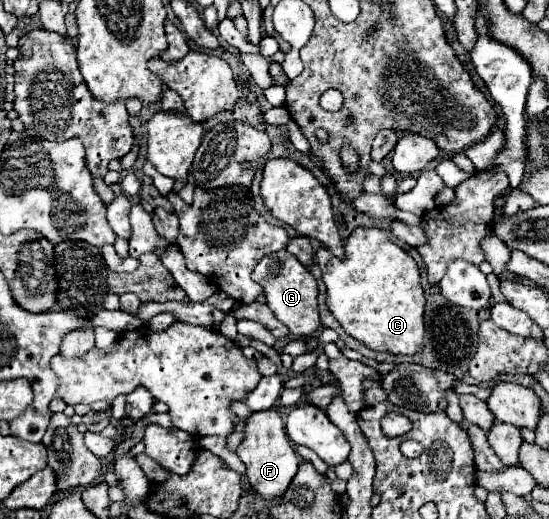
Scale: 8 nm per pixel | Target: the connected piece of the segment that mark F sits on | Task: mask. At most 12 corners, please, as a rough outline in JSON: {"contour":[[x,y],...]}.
{"contour":[[253,412],[237,448],[251,488],[285,494],[299,470],[279,412]]}

